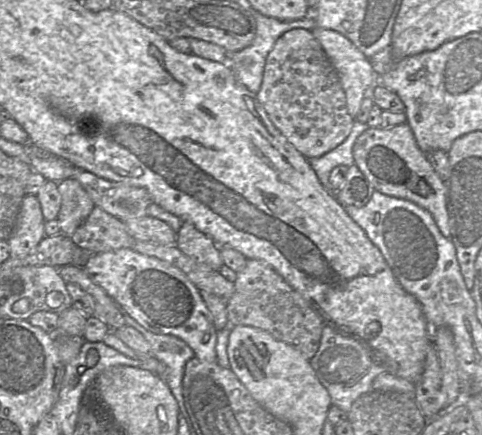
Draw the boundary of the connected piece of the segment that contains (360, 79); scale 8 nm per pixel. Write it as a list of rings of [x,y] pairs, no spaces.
[[[315,27],[312,34],[336,69],[345,92],[348,112],[356,117],[363,98],[371,94],[373,86],[378,84],[370,59],[337,31]]]

